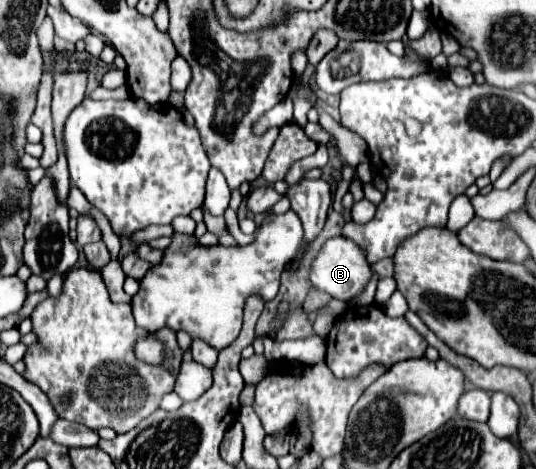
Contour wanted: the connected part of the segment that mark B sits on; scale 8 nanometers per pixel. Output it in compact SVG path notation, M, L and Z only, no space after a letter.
M349 237L329 239L323 245L319 257L315 259L311 271L311 283L339 301L351 301L353 297L357 297L365 289L369 279L371 279L371 265L367 261L367 253Z

